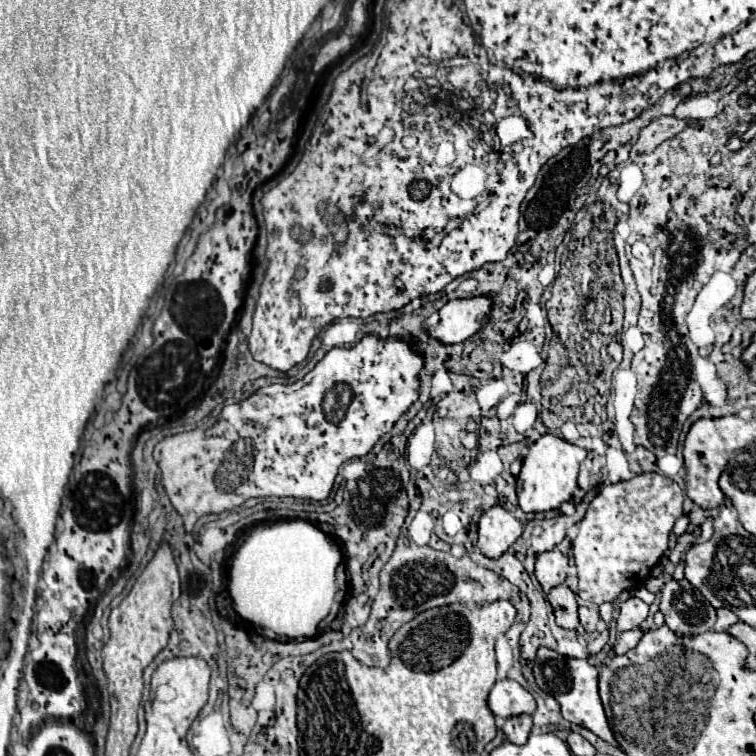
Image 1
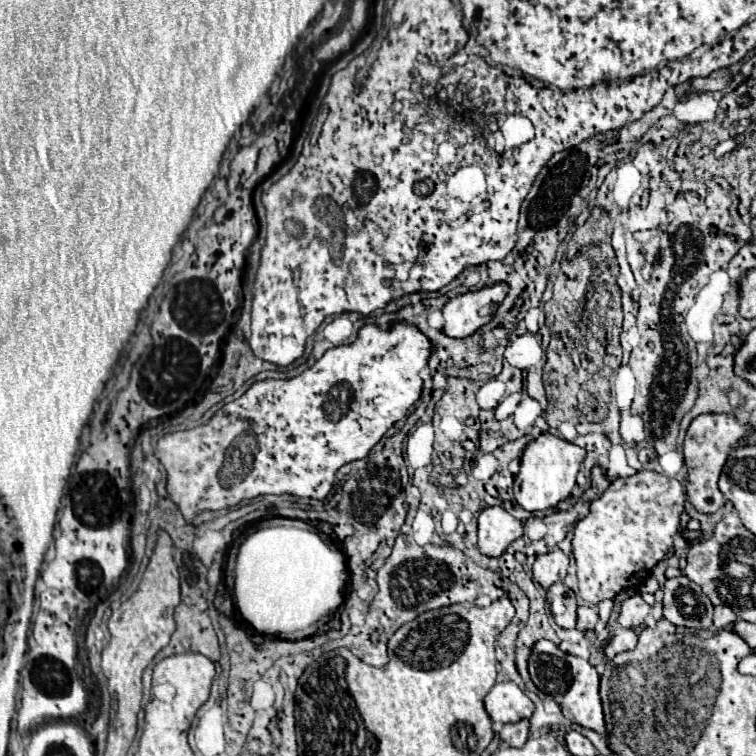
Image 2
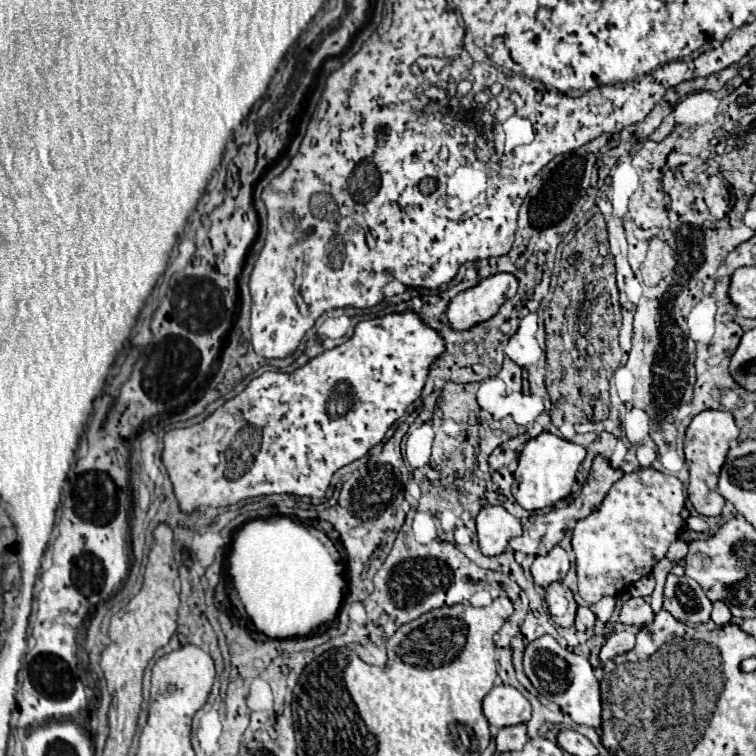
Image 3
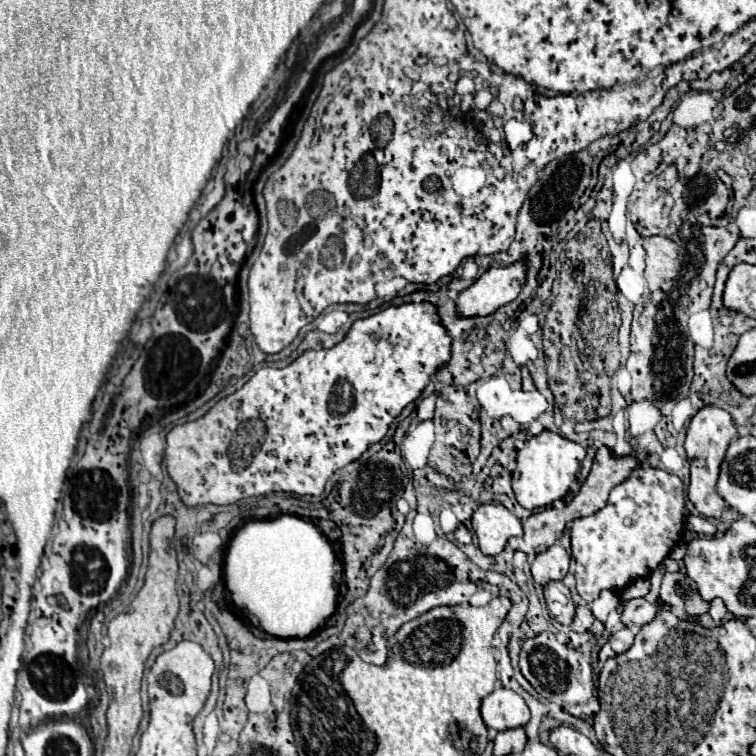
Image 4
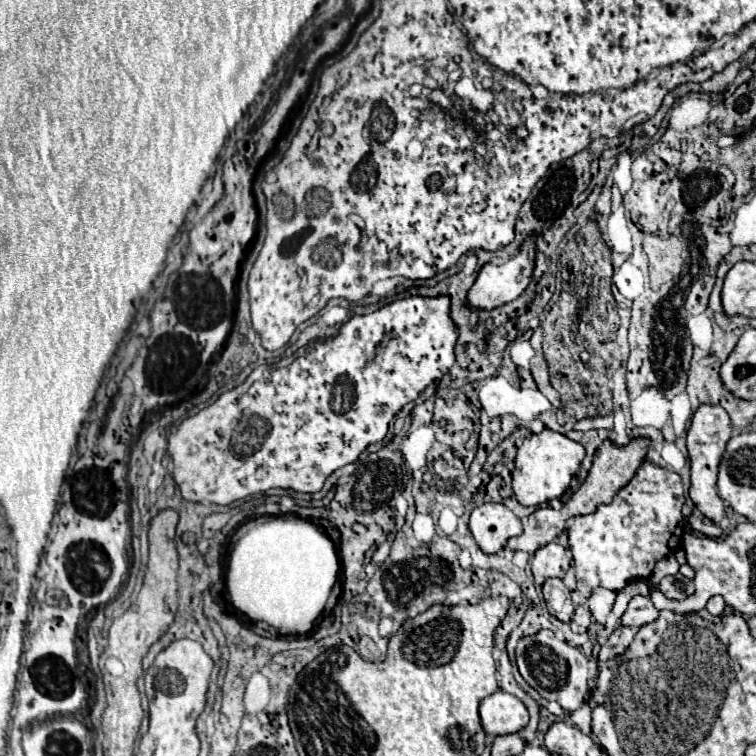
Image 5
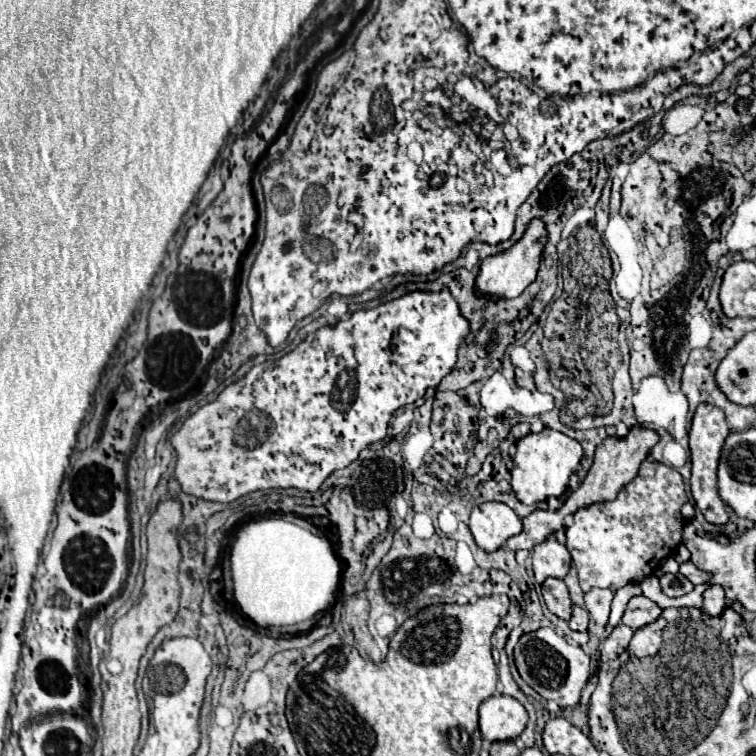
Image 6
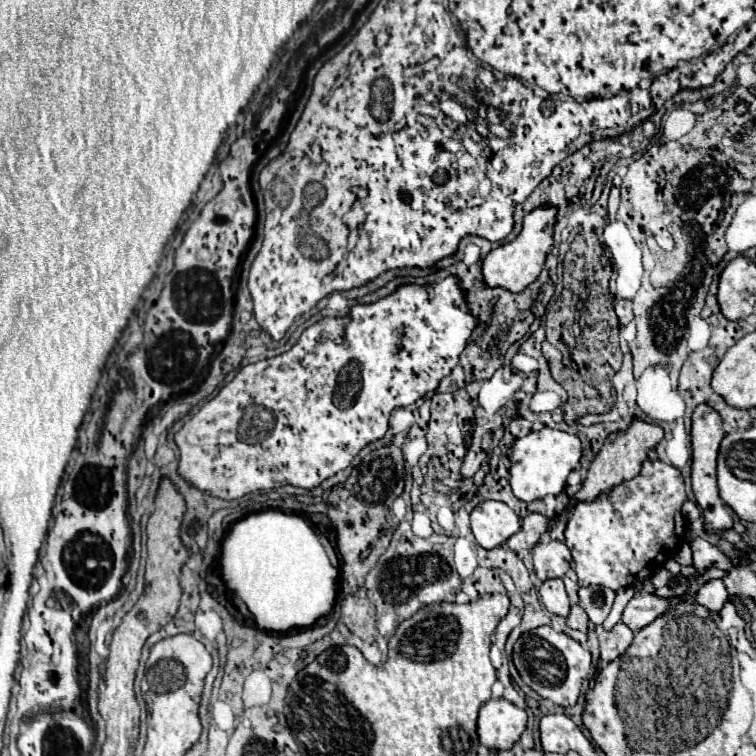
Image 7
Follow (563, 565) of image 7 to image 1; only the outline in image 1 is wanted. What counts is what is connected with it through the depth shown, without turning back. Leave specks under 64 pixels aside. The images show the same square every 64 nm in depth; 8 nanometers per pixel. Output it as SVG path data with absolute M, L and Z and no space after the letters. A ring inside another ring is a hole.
M558 548L544 552L536 558L536 580L540 582L544 592L550 592L554 586L562 584L568 570L568 556L564 556Z

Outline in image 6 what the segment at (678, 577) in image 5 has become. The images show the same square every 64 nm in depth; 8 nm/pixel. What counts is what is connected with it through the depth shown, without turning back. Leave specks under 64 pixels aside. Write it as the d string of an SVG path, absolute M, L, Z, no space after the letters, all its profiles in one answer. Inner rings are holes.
M662 574L658 580L662 586L662 592L672 598L682 596L694 588L694 584L688 578L684 578L682 574Z

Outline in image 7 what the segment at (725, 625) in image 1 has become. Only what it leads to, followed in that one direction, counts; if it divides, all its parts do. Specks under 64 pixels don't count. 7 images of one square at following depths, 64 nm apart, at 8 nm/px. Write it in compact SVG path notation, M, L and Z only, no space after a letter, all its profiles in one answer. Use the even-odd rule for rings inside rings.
M708 580L698 592L696 592L696 602L706 606L710 612L718 612L722 604L728 600L728 590L724 588L722 580Z

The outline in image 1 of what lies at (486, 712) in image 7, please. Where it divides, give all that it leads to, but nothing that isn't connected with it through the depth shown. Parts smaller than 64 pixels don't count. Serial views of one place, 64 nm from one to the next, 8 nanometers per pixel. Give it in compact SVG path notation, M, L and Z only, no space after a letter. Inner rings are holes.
M498 680L488 694L488 708L496 718L512 718L520 714L532 714L536 702L516 680Z

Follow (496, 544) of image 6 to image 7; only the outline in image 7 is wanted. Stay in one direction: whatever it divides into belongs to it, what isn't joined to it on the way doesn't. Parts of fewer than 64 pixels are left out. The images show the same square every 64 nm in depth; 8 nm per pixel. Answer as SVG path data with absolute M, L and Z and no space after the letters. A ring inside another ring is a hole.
M484 500L480 502L472 514L472 532L478 544L486 550L492 550L504 544L512 534L520 530L520 518L516 512L498 500Z

